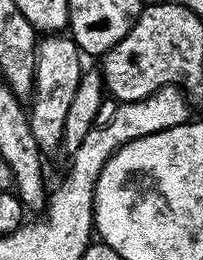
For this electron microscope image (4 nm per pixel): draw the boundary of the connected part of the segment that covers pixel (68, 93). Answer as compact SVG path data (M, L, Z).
M48 34L36 45L34 90L27 113L34 142L38 142L41 153L49 154L48 152L54 151L56 147L59 149L64 143L62 130L66 126L66 114L74 102L78 82L86 70L85 65L80 65L80 60L82 61L82 53L71 35Z

